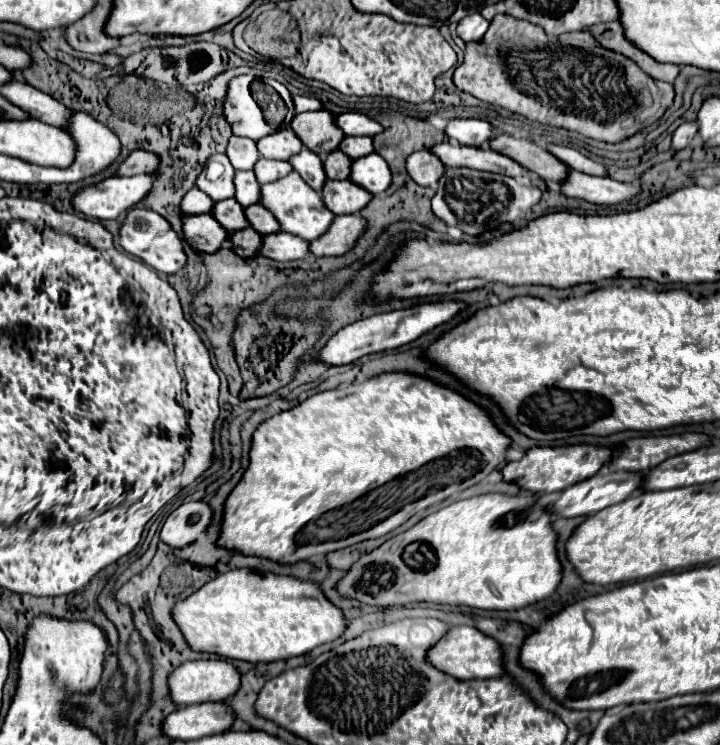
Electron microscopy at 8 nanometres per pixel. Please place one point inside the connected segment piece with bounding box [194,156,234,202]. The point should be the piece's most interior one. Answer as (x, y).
(223, 188)

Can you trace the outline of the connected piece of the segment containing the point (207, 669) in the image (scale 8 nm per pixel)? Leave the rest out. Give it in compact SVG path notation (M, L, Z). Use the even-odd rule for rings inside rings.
M226 660L184 662L180 668L176 668L174 672L170 672L170 676L168 676L170 700L176 706L190 706L190 704L196 704L196 702L198 704L202 704L202 702L224 702L238 688L240 688L240 674Z

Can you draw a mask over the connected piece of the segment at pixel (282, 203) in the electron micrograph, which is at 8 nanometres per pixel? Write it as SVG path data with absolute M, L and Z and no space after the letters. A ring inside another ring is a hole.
M290 172L288 176L260 186L260 204L274 214L274 218L280 224L280 232L288 232L294 236L300 236L302 240L316 240L320 234L324 234L334 220L334 214L322 204L322 198L318 192L314 192L296 172Z

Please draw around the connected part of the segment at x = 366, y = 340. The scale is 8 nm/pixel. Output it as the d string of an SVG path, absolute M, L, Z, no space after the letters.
M426 302L426 304L418 304L414 308L408 308L408 310L392 310L392 312L384 312L384 314L374 314L370 318L358 320L350 326L344 326L342 330L338 330L326 342L326 346L318 352L316 360L330 364L330 366L340 366L340 364L350 364L350 362L354 362L366 354L372 354L372 352L398 348L402 344L416 340L424 332L452 320L462 308L464 308L462 302Z

